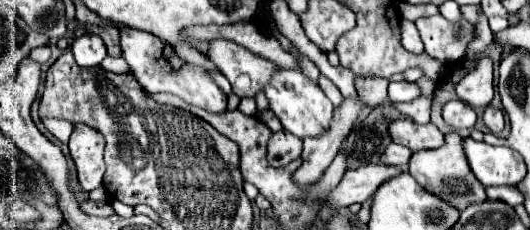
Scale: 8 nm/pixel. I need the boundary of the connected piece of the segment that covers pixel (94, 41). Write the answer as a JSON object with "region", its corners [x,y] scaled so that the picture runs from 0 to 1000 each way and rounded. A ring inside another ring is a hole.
{"region":[[[160,143],[160,152],[145,161],[134,196],[134,222],[142,239],[145,283],[153,283],[153,291],[187,283],[202,239],[198,196],[191,187],[191,161],[175,152],[175,143]]]}

